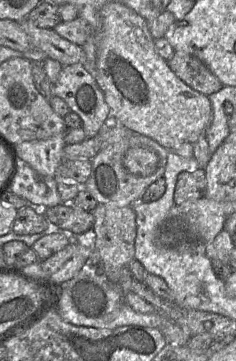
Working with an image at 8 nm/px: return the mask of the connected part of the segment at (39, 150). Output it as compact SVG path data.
M65 135L16 144L16 152L19 159L26 162L40 175L56 177L64 147Z

